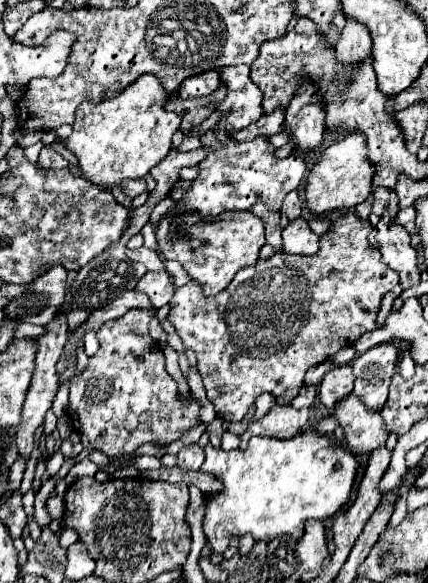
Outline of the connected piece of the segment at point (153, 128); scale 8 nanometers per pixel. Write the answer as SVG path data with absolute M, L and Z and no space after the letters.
M141 75L139 81L113 99L97 105L79 105L73 133L65 141L65 147L77 157L83 177L93 185L111 191L113 185L121 185L125 179L145 177L163 161L171 151L171 137L181 123L177 113L163 109L165 101L167 93L161 83L151 75Z

